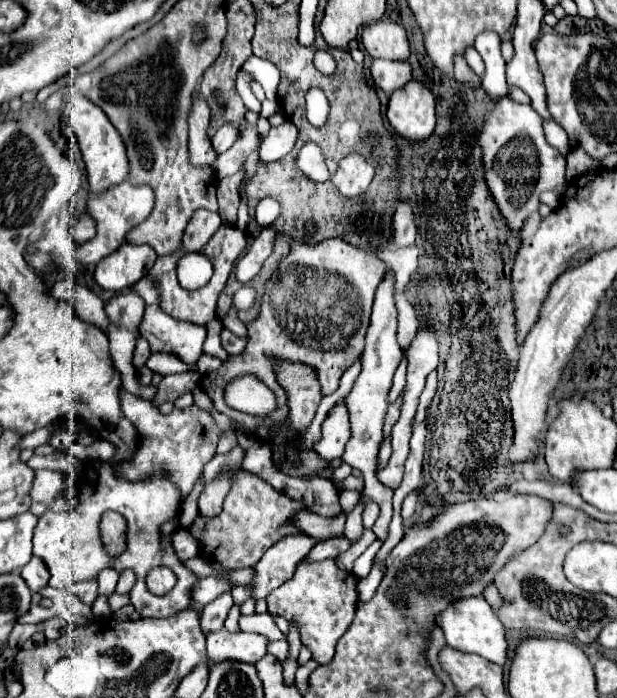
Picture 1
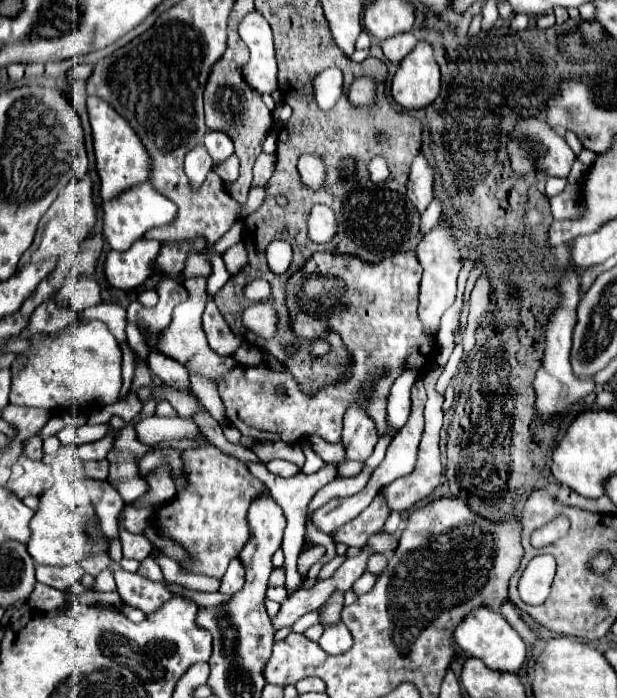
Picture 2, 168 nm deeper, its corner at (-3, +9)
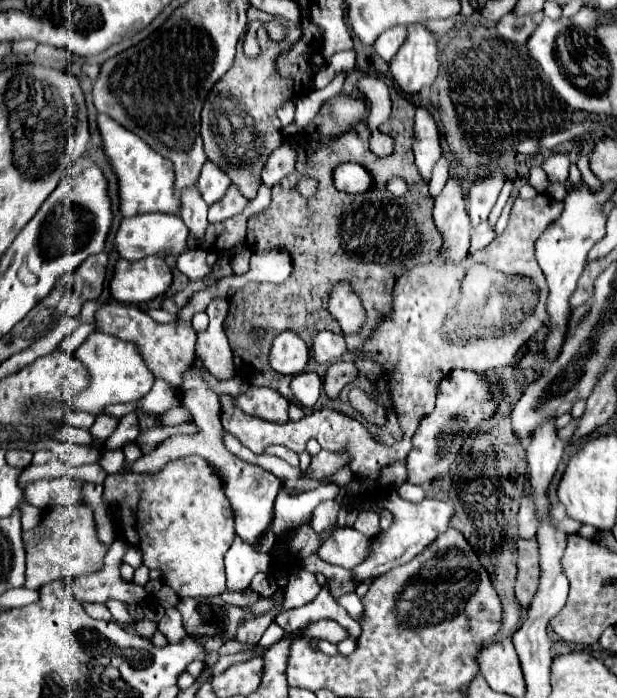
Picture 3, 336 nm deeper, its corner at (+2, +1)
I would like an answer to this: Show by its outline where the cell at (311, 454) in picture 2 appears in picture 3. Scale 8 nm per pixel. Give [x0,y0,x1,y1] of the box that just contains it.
[274,484,340,536]

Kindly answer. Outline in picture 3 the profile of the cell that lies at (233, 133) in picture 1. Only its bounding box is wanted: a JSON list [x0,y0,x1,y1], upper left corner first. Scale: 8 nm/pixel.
[196,162,230,206]

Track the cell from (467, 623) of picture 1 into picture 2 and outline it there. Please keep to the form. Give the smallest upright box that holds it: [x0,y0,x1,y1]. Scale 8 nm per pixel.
[453,606,527,672]

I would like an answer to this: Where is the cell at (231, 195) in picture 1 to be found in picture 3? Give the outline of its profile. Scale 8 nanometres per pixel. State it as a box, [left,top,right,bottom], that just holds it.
[202,20,304,200]

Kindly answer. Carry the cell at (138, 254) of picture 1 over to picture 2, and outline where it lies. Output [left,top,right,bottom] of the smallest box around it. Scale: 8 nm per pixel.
[105,238,159,290]

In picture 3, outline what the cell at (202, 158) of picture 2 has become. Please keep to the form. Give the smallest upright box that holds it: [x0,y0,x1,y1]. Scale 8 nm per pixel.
[180,186,208,240]

